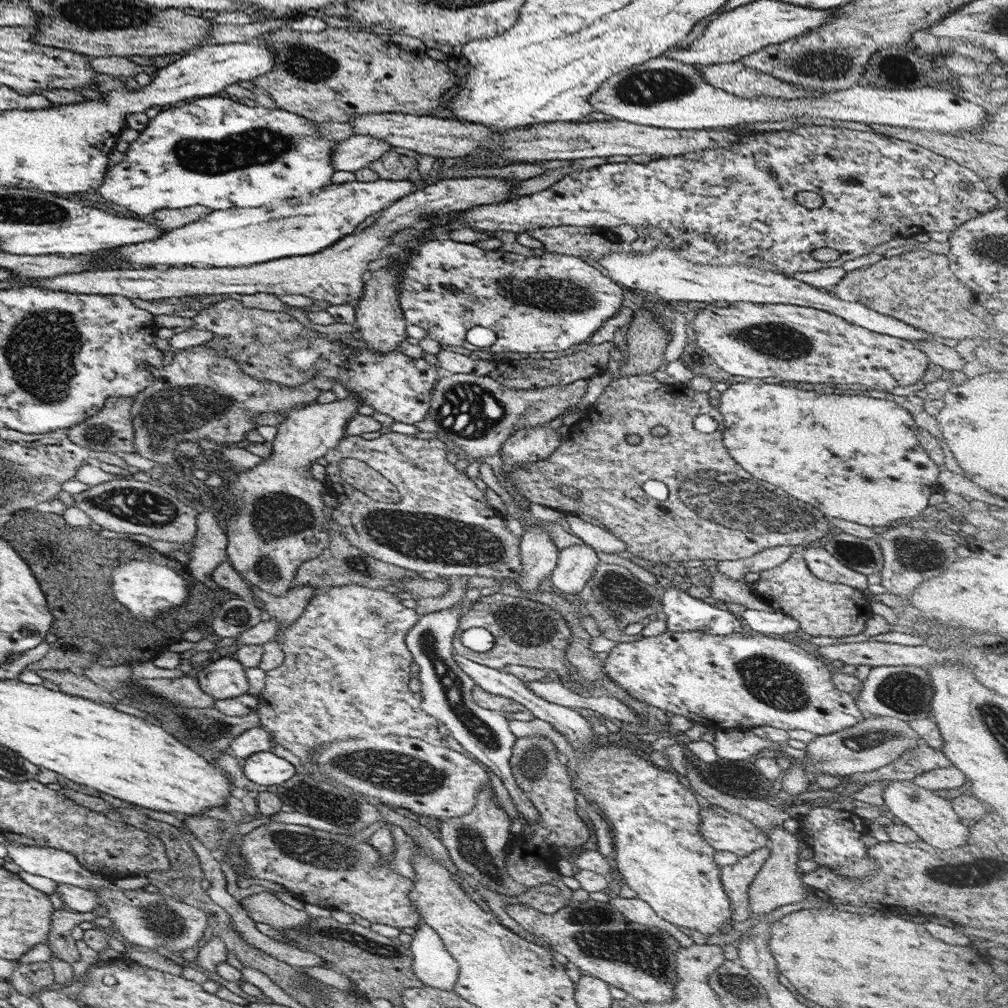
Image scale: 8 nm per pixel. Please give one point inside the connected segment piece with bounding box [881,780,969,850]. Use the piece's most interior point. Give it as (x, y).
(930, 817)

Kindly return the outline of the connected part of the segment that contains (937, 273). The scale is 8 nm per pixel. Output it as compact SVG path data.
M911 249L899 255L882 258L870 266L864 266L847 271L837 284L833 285L833 296L839 300L864 304L871 310L901 320L915 328L928 332L930 336L940 340L942 338L970 339L975 338L985 324L980 318L970 314L971 289L961 284L948 267L945 254L935 254L924 249Z

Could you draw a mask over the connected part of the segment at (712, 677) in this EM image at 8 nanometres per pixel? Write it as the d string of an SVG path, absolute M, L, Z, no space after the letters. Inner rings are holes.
M666 630L658 636L616 643L602 661L602 672L631 698L656 706L669 715L699 722L713 731L772 726L785 731L807 730L821 736L849 728L865 719L854 699L834 688L830 681L832 670L825 661L785 637L744 632L719 636L705 631Z

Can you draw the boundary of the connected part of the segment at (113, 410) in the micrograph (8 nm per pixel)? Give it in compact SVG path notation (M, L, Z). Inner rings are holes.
M109 396L109 399L103 403L102 416L93 416L93 420L87 420L81 426L81 436L91 445L89 448L95 452L107 453L133 453L134 431L131 426L131 417L127 414L130 406L133 404L133 398Z

